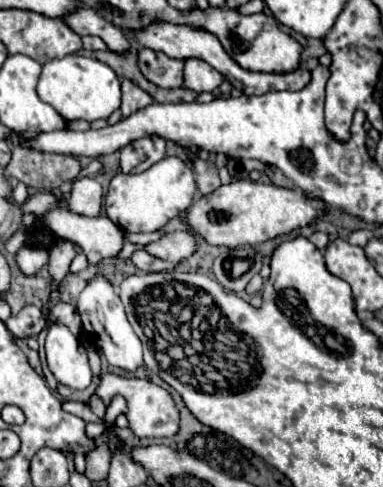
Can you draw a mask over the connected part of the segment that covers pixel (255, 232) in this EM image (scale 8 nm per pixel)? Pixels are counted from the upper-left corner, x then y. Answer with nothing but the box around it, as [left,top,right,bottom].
[184,179,324,249]

